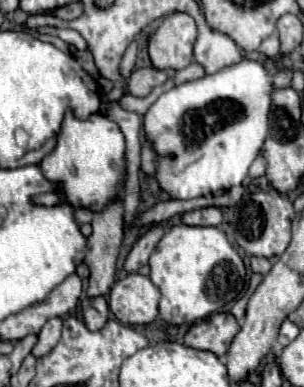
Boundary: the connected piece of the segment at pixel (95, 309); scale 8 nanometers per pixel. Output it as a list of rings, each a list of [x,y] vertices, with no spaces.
[[[103,296],[81,298],[81,310],[83,310],[83,322],[89,330],[101,330],[105,326],[105,322],[109,320],[109,308],[107,308],[107,300]]]

